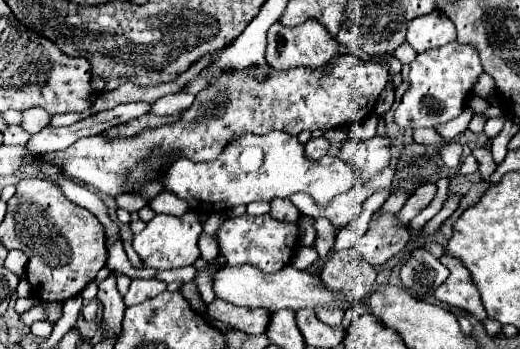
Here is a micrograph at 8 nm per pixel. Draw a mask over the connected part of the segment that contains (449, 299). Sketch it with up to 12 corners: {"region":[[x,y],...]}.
{"region":[[459,259],[439,261],[449,277],[435,291],[437,301],[487,319],[479,291]]}

